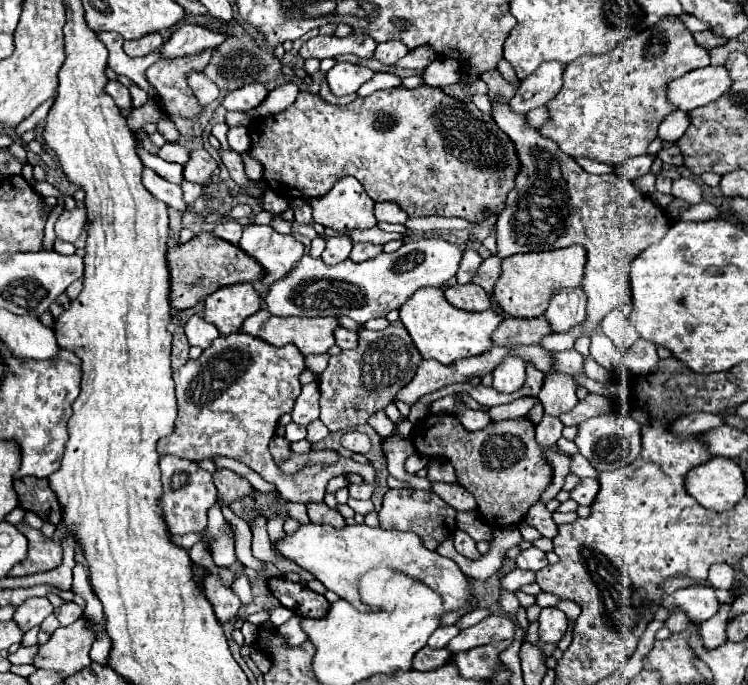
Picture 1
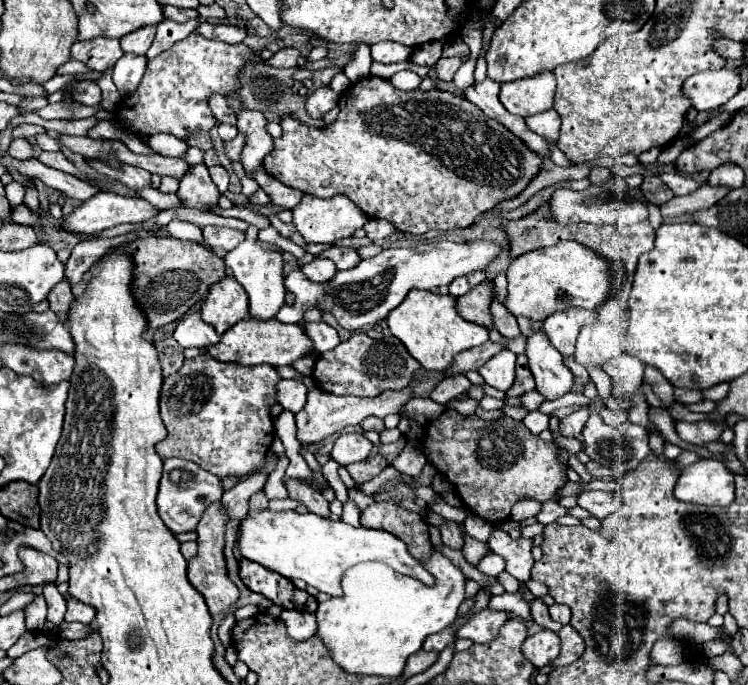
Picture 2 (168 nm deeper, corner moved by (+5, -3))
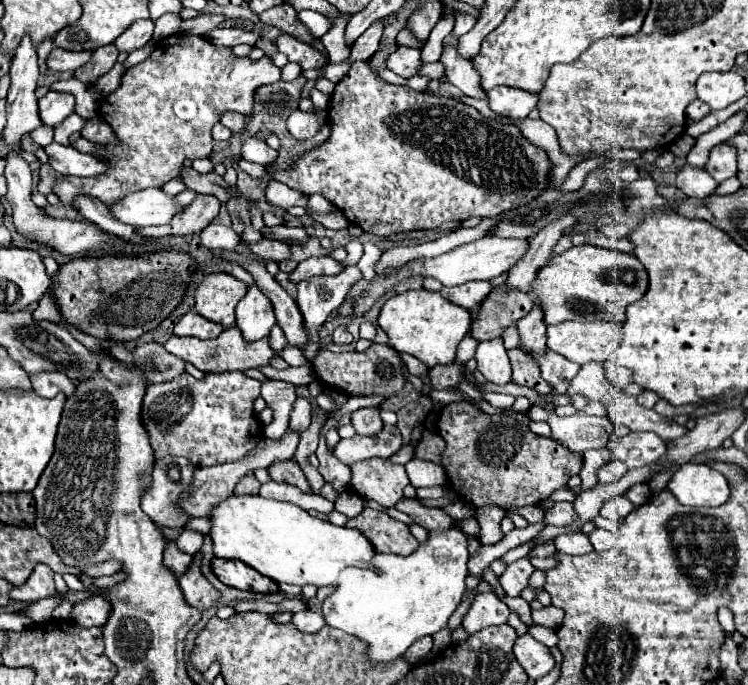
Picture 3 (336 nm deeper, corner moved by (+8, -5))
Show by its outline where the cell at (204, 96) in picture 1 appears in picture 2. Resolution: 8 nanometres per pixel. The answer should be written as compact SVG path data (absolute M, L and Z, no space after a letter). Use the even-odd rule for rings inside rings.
M213 95L211 101L209 101L209 105L211 105L211 111L213 111L213 115L215 115L215 119L217 119L219 123L233 123L233 125L235 125L237 117L235 117L235 113L231 111L231 107L227 105L227 99L225 99L225 97Z

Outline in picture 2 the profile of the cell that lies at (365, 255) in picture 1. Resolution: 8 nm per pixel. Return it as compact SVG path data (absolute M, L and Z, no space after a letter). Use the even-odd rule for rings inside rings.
M335 245L329 247L329 249L325 249L317 257L323 257L323 259L333 261L339 271L341 269L353 269L361 261L359 255L357 255L357 251L353 247L335 247Z

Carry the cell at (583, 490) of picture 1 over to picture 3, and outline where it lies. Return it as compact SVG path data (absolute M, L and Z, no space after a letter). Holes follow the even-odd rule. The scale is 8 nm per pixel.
M620 495L620 497L612 497L612 499L604 501L602 507L600 507L600 515L618 523L618 521L624 519L632 509L634 509L634 505L632 505L626 497Z

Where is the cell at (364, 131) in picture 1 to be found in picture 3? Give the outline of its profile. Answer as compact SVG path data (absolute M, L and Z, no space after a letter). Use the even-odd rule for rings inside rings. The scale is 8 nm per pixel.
M366 61L354 63L336 85L328 111L332 127L328 141L306 151L286 169L274 169L274 165L268 165L268 169L276 181L290 189L326 197L352 225L358 225L366 233L396 235L436 229L448 221L462 223L470 217L494 217L526 205L548 187L550 163L546 161L546 153L530 145L516 127L486 119L458 99L384 83Z

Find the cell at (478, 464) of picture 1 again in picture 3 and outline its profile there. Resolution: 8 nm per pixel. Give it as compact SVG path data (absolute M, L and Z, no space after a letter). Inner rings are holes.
M456 401L442 409L438 419L438 435L446 441L446 449L442 453L442 467L446 469L450 485L466 503L476 509L496 505L508 511L514 507L540 505L550 497L550 493L566 487L568 479L582 469L582 461L554 439L534 435L526 425L514 421L508 415L486 415L468 401Z

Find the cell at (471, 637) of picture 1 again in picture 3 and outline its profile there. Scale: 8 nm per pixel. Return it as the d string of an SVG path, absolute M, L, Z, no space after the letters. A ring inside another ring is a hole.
M480 593L476 601L472 603L470 611L462 619L462 627L468 635L474 635L480 629L486 629L490 625L502 625L506 623L510 615L510 609L504 601L500 601L494 593Z

